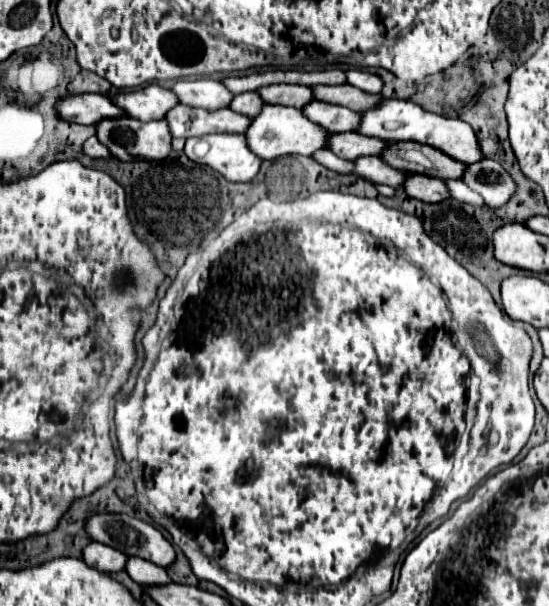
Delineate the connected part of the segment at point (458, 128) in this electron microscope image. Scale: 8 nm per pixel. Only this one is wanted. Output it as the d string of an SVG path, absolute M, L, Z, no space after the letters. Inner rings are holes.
M384 100L380 106L376 106L368 112L362 112L362 122L360 122L358 132L366 134L366 136L384 138L388 142L412 140L418 144L434 146L440 152L444 152L450 158L456 158L464 164L474 164L474 162L484 160L484 154L480 150L480 144L478 144L476 134L470 124L466 124L464 120L458 120L458 118L444 118L444 116L426 112L424 108L420 108L418 104L414 104L410 100Z

